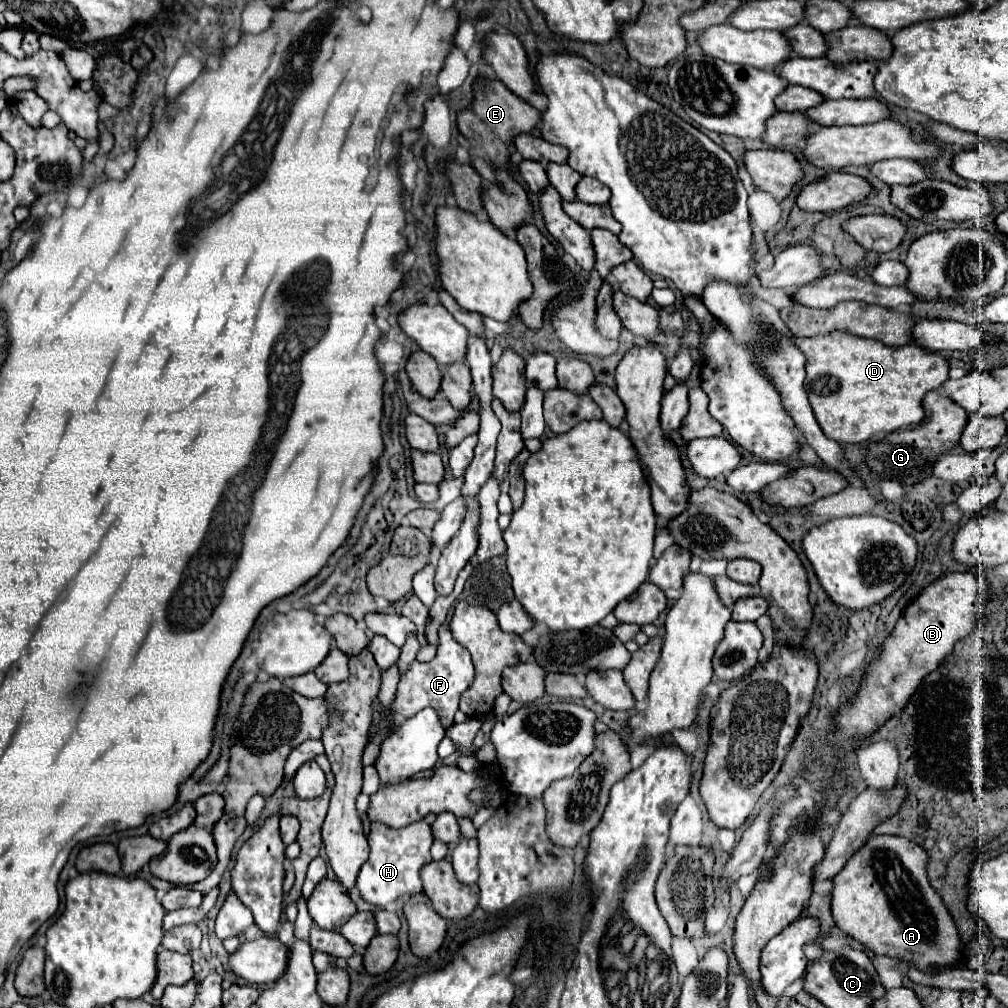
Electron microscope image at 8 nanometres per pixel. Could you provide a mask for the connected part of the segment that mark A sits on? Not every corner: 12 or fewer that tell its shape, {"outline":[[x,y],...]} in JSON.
{"outline":[[873,836],[833,878],[837,928],[877,956],[945,970],[955,920],[929,856]]}

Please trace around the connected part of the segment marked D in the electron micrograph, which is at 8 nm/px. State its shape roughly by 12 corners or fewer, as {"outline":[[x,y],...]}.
{"outline":[[831,332],[797,338],[823,434],[863,442],[923,422],[921,400],[949,364],[915,344]]}

